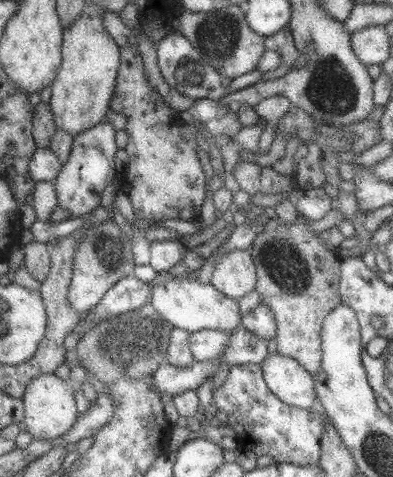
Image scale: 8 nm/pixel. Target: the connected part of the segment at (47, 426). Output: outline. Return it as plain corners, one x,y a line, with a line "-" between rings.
43,374
34,378
28,385
23,398
24,422
33,439
55,440
65,435
80,417
75,406
73,386
55,374

